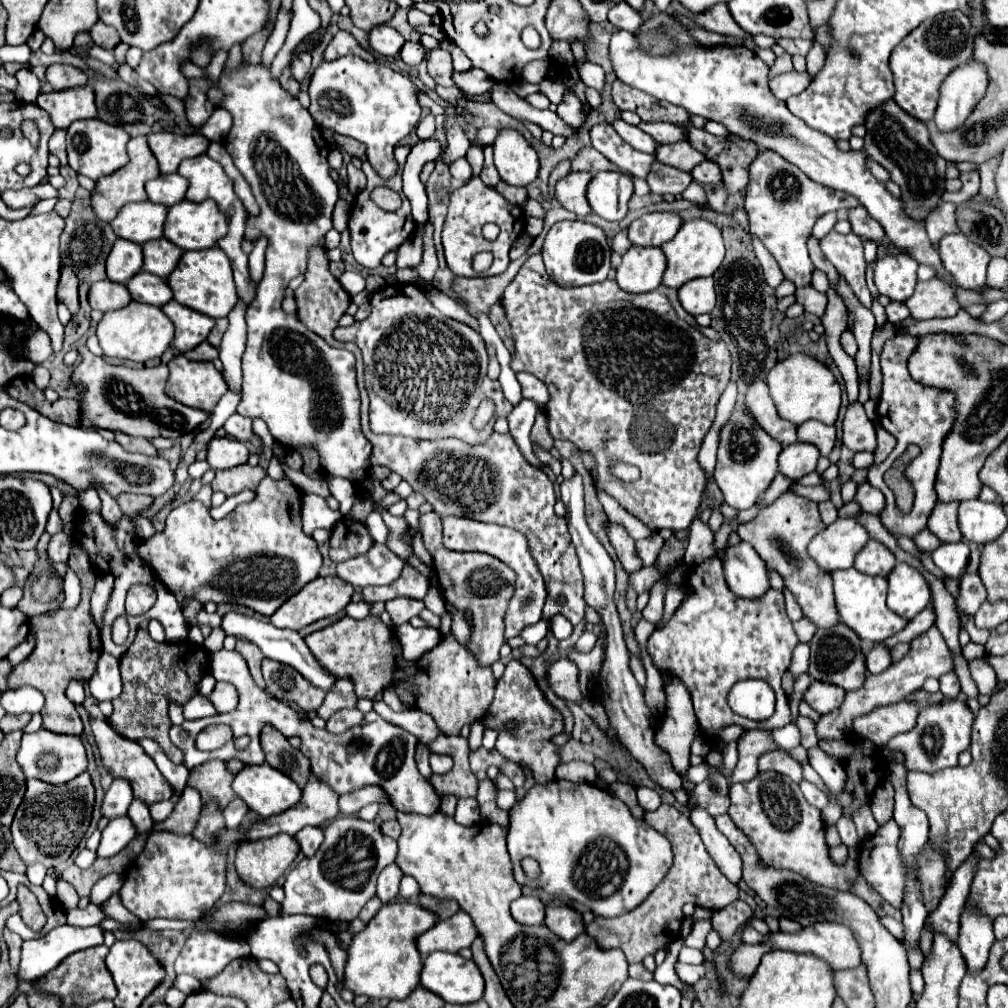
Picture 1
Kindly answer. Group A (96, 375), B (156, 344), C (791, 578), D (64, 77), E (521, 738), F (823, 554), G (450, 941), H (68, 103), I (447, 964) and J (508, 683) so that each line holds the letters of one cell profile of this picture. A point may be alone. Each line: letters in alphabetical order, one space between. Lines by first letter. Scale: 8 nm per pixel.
A
B
C
D
E J
F
G
H
I

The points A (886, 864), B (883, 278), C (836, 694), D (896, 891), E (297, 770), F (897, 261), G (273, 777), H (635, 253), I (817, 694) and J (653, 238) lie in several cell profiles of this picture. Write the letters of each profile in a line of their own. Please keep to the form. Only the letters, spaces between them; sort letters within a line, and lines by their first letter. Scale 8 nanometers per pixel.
A D
B F
C I
E
G
H
J

